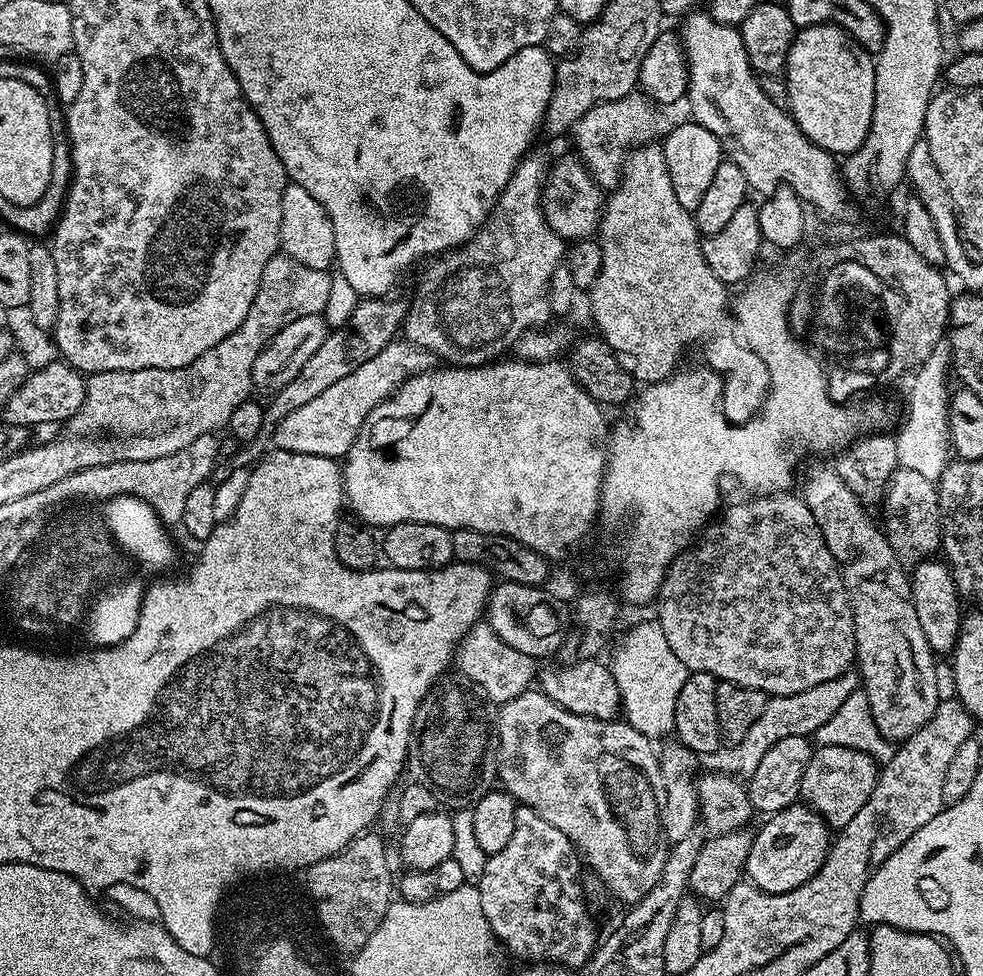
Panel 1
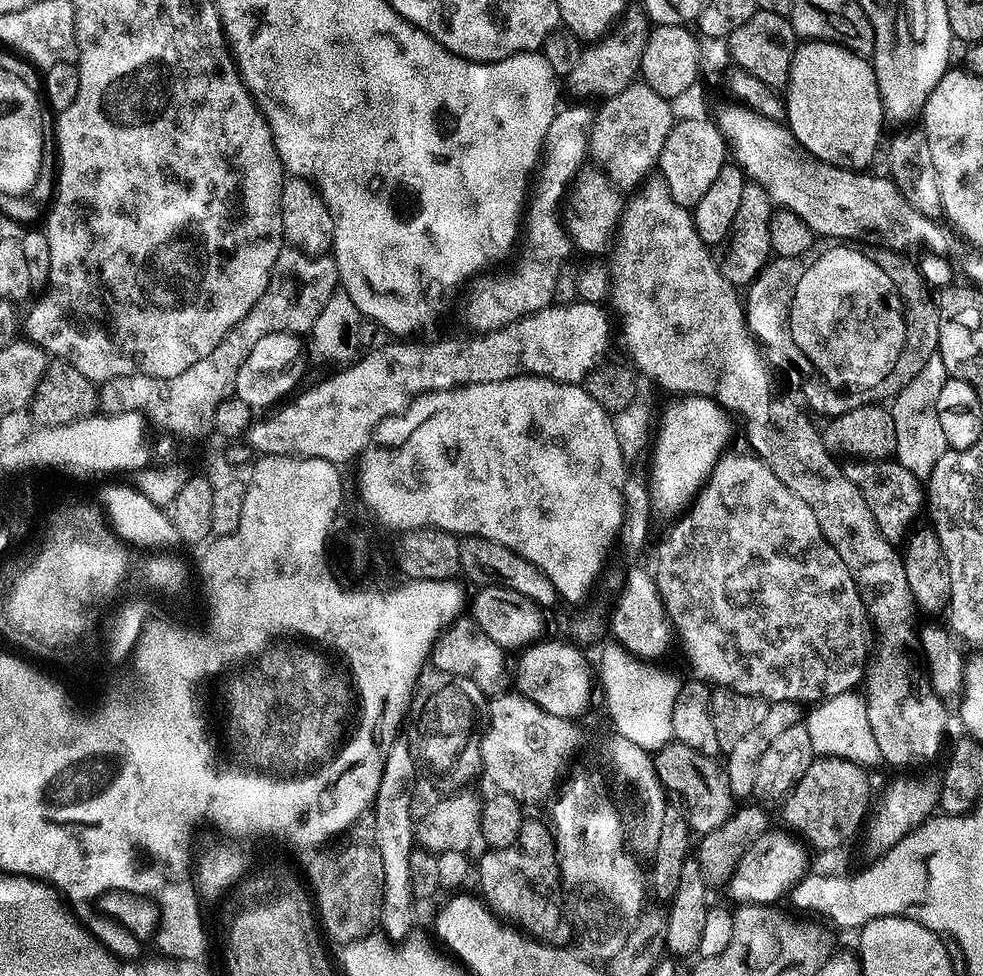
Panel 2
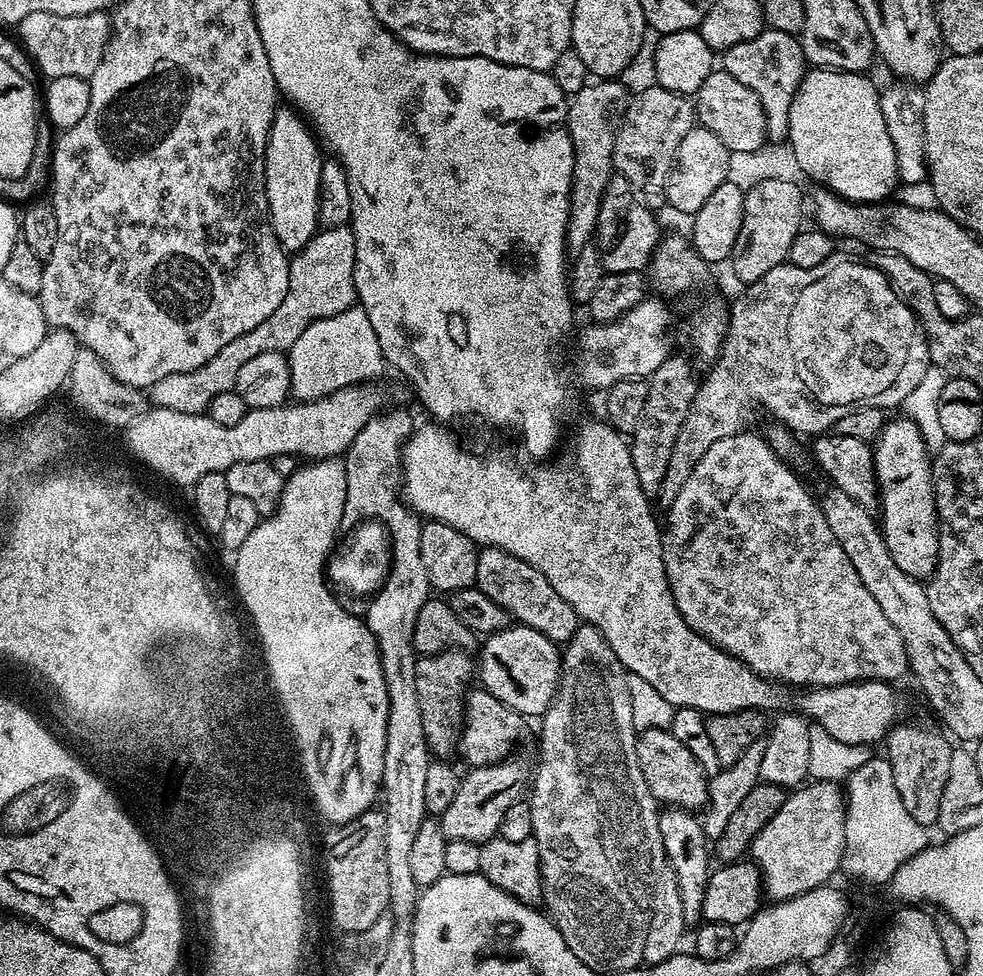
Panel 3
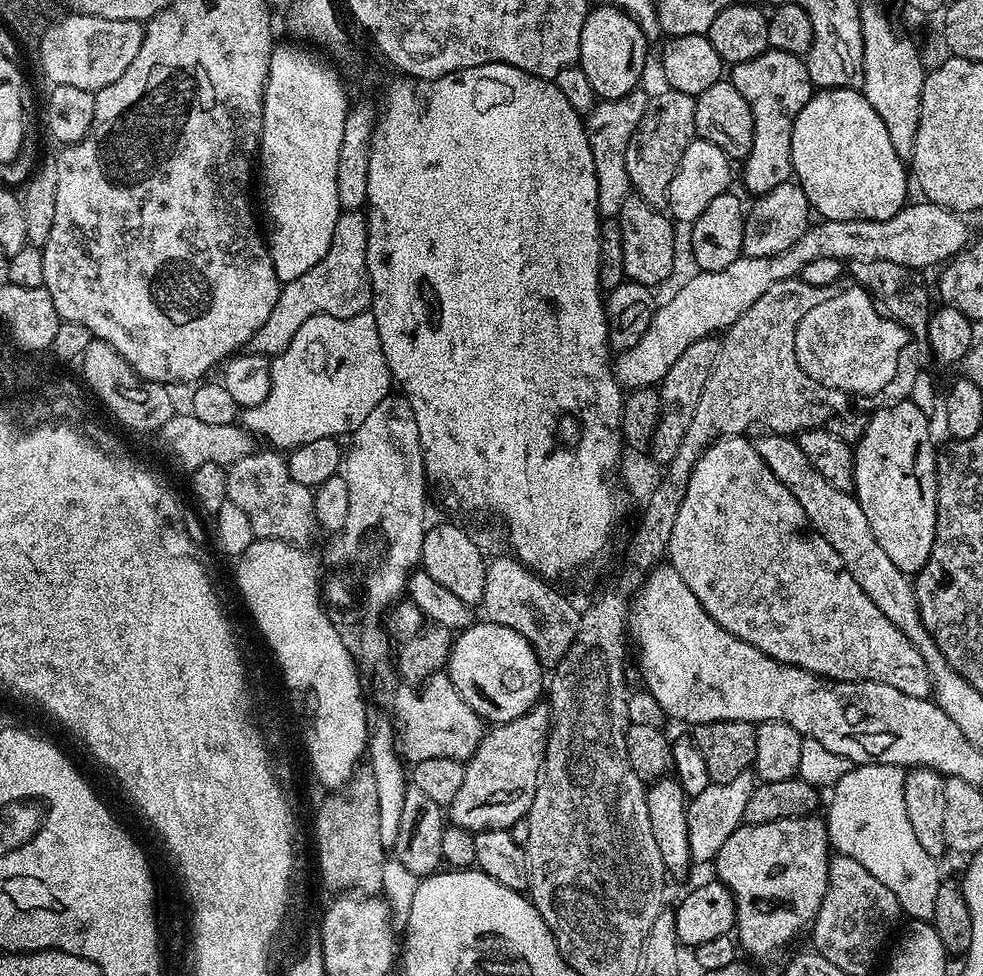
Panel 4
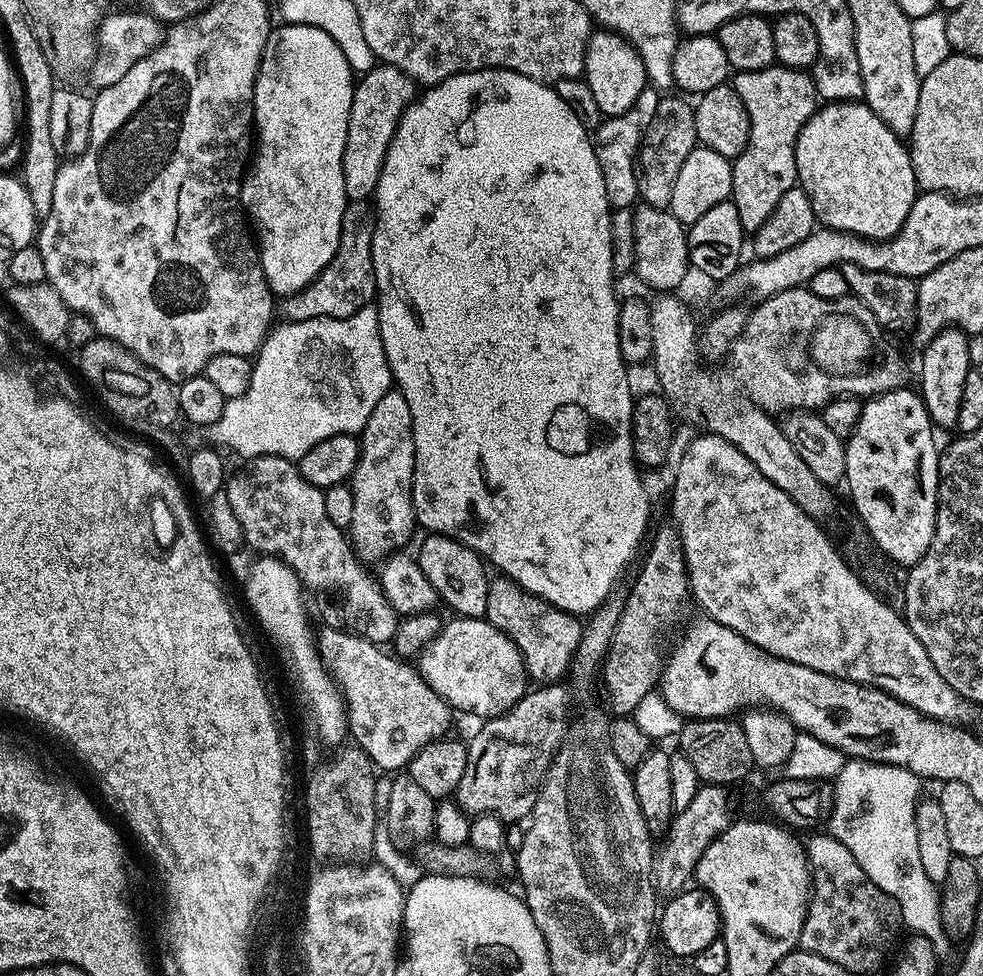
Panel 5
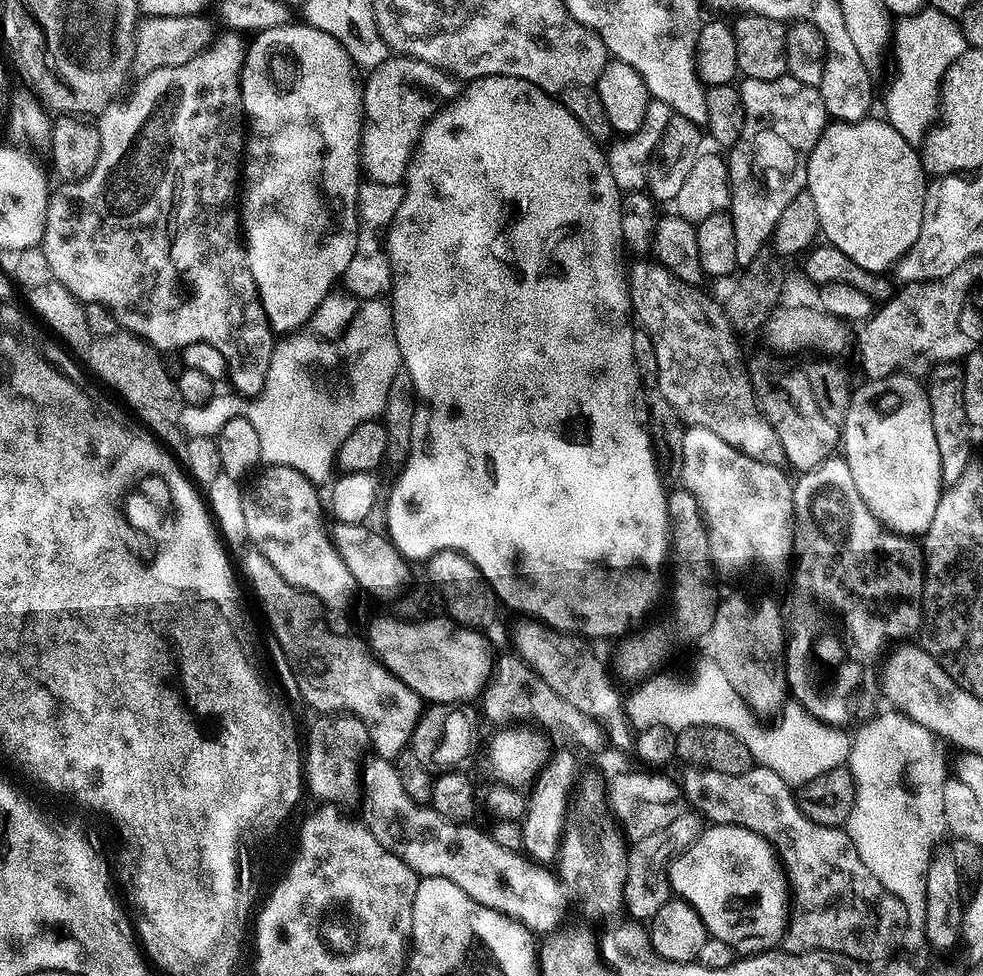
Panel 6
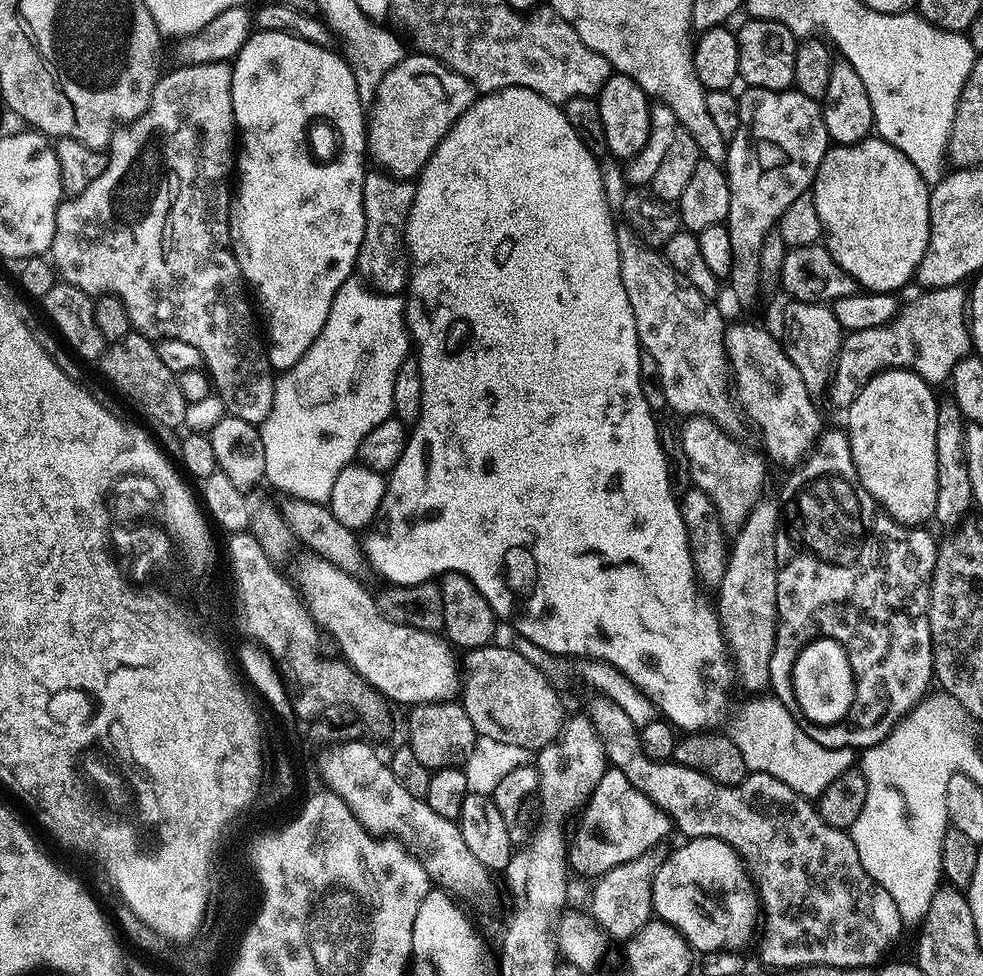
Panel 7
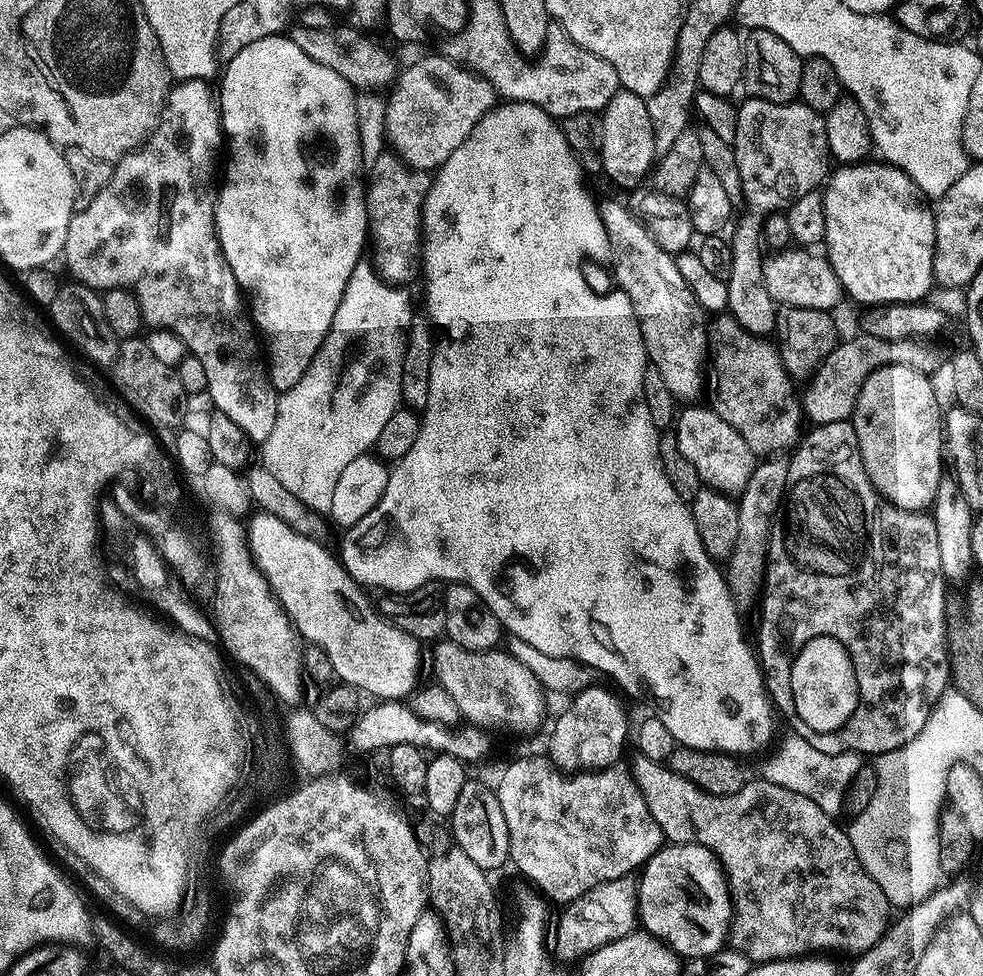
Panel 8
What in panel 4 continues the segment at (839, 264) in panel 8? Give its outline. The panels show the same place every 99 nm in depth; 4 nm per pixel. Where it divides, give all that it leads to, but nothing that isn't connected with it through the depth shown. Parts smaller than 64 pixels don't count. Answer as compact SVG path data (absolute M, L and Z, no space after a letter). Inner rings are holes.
M856 88L813 91L810 102L798 110L792 131L792 176L806 194L809 209L826 220L889 220L909 199L909 169L894 154L882 118Z

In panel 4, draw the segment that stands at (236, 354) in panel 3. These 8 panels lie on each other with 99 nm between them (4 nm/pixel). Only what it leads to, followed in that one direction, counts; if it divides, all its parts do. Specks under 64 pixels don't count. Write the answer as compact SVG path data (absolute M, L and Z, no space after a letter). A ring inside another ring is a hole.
M360 210L341 211L338 222L334 222L334 238L330 238L326 258L322 258L318 266L310 266L302 278L294 278L281 287L278 302L274 302L274 310L270 310L270 318L266 318L266 322L262 322L262 326L252 335L251 351L269 358L277 356L286 350L286 346L290 346L290 338L298 334L298 326L302 326L306 318L350 318L354 314L369 311L372 283L366 266L367 237L367 215Z

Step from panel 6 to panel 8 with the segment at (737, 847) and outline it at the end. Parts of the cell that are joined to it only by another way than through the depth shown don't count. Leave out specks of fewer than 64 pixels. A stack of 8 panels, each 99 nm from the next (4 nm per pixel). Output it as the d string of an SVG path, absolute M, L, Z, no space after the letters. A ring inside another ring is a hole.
M668 844L653 854L638 876L636 906L643 931L657 936L681 958L688 958L695 952L701 958L710 957L725 947L728 940L728 930L732 926L732 894L728 890L728 877L715 854L701 844Z

